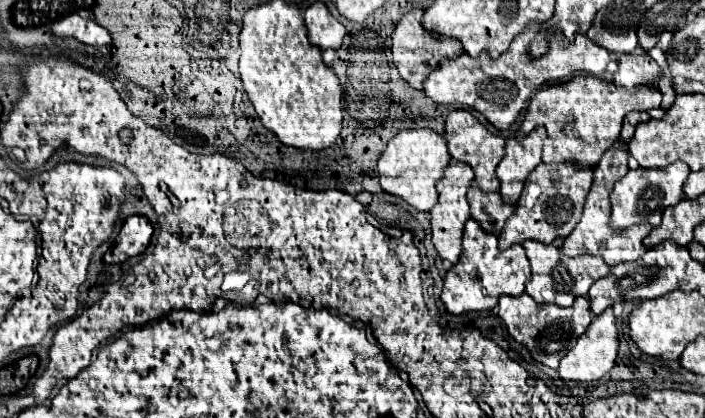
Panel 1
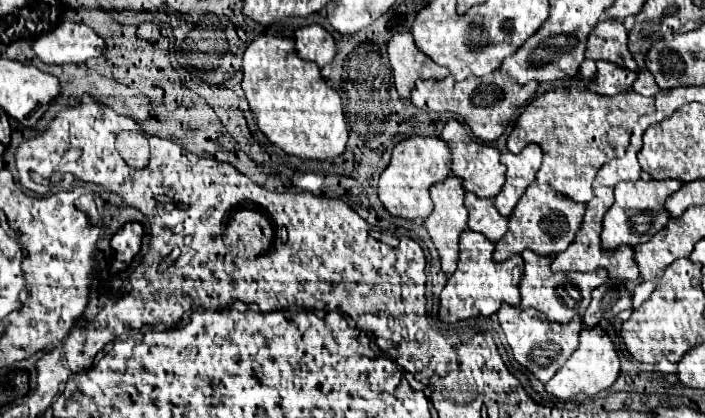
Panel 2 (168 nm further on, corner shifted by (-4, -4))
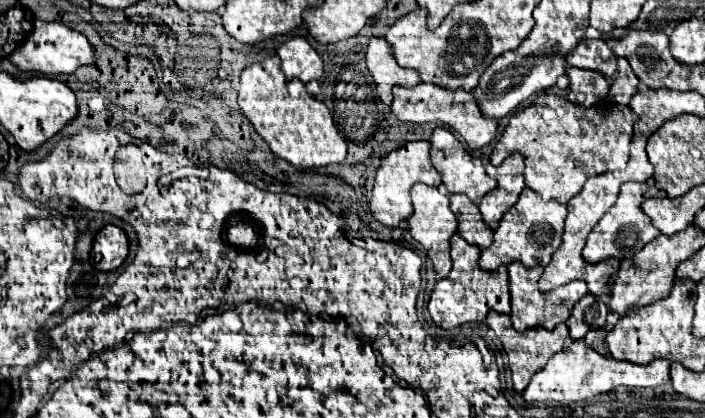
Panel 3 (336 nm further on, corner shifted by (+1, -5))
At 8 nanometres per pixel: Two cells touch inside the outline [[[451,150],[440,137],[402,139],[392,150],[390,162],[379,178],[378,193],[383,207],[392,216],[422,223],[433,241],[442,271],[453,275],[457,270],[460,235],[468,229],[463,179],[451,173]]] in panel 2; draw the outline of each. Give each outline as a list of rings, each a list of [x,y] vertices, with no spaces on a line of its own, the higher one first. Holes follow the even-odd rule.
[[[413,136],[399,141],[390,154],[388,166],[382,170],[378,187],[375,188],[383,207],[392,216],[423,223],[434,208],[429,189],[452,174],[451,160],[451,150],[440,137]]]
[[[452,173],[447,178],[433,184],[429,193],[434,208],[422,226],[428,231],[430,239],[433,241],[435,254],[440,261],[442,271],[447,276],[453,275],[458,265],[460,235],[465,229],[468,229],[468,210],[464,203],[466,191],[463,187],[463,179]]]

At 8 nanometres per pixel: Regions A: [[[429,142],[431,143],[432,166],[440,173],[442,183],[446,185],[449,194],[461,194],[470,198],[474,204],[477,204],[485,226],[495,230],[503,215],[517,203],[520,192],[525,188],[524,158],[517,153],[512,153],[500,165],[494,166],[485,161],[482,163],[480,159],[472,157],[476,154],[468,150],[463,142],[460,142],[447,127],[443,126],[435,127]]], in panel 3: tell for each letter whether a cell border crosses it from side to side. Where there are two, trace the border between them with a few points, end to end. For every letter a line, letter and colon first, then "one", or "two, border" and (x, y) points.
A: two, border (486, 163), (484, 166), (485, 171), (494, 179), (496, 185), (478, 204)

